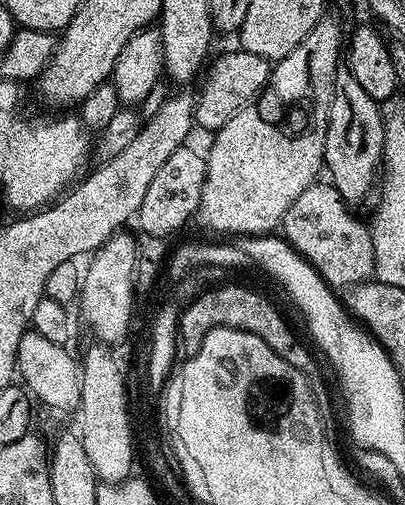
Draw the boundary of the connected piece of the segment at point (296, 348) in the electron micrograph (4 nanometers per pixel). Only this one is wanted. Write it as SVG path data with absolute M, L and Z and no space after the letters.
M230 283L205 289L197 295L197 299L182 308L178 326L178 346L182 354L187 357L195 354L203 337L213 327L239 328L263 338L289 365L303 371L310 379L315 379L319 371L310 351L297 339L276 307L255 290Z

